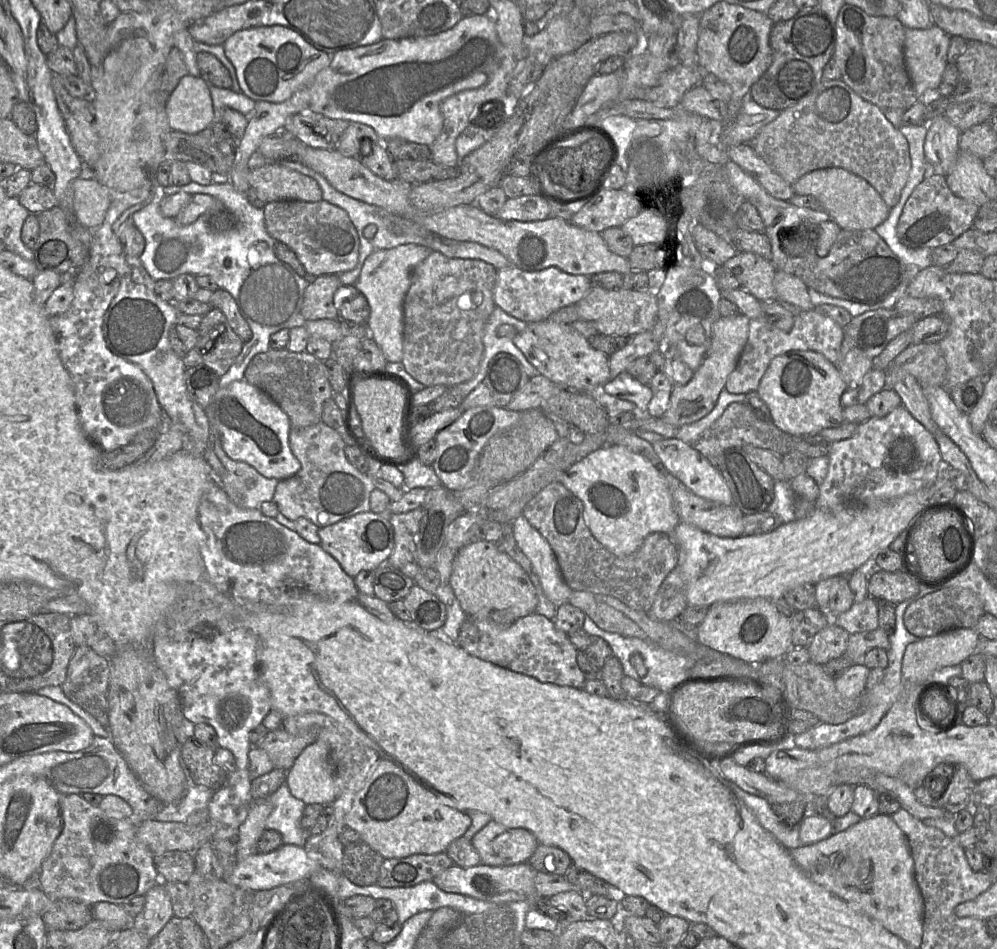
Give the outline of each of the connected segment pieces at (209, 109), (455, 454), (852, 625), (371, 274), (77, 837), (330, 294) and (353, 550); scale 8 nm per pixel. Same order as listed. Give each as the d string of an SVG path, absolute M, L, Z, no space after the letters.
M189 74L182 77L166 103L170 129L198 134L216 121L208 84Z
M478 406L464 411L457 420L439 431L435 436L436 457L432 468L441 485L451 491L464 489L472 480L479 454L490 438L515 426L520 417L521 412L506 407Z
M868 596L862 602L854 602L848 611L832 616L832 622L850 635L875 630L879 628L876 600Z
M420 244L399 245L373 252L364 262L354 287L368 300L370 314L366 327L387 362L401 362L403 358L404 297L410 285L411 273L430 250Z
M78 795L62 796L61 812L61 833L39 870L39 888L50 899L74 899L90 905L108 902L122 906L136 896L144 896L151 887L161 882L153 864L154 855L136 837L134 822L109 817L99 807L90 805Z
M338 274L319 276L311 281L304 292L301 317L305 321L339 319L333 298L341 285Z
M372 511L344 518L319 528L320 546L330 554L343 571L354 578L360 571L374 571L386 564L394 546L393 528L385 514Z

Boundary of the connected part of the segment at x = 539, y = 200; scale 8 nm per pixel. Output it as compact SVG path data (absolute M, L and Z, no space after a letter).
M537 194L508 198L496 215L499 219L521 222L542 221L549 216L549 201Z

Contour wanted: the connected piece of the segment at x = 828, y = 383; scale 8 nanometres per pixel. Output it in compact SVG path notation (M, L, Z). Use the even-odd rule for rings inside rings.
M792 350L772 359L758 387L758 394L770 411L771 422L791 436L818 435L826 428L844 423L841 396L847 386L837 365L829 362L821 353L809 350Z

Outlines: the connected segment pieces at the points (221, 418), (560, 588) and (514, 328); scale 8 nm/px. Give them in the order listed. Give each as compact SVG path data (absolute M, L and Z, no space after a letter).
M245 379L220 388L204 413L231 459L245 462L264 477L277 480L290 478L300 470L301 464L289 445L291 424L287 414L264 391Z
M522 515L511 524L515 540L530 560L546 597L557 607L569 603L572 589L564 581L555 553L548 541Z
M496 306L489 316L483 331L483 357L476 375L463 383L447 387L451 394L462 399L475 389L487 374L489 363L498 353L514 356L523 366L526 374L532 378L539 375L539 371L527 360L522 351L513 343L512 338L526 329L528 323L521 321L504 312Z

